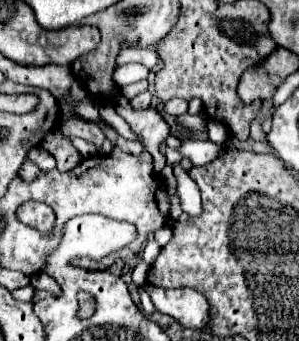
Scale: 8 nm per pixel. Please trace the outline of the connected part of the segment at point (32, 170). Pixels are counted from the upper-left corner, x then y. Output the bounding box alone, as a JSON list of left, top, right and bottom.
[18,161,40,182]

